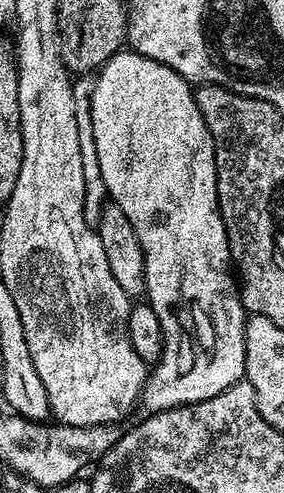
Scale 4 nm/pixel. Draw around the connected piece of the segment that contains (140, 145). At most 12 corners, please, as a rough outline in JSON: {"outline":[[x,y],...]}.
{"outline":[[94,76],[110,202],[163,352],[144,412],[246,376],[245,312],[192,84]]}

